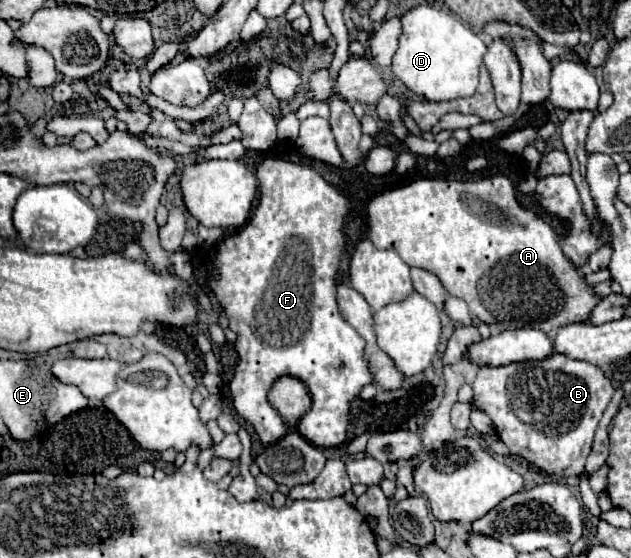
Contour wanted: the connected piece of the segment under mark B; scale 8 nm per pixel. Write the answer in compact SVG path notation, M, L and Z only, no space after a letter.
M554 354L542 362L512 362L506 366L480 366L476 380L472 382L474 400L472 404L484 410L496 426L498 438L510 448L512 454L528 458L538 468L560 474L578 476L584 472L586 458L592 448L596 426L614 394L614 386L606 374L584 360L572 360L564 354Z

